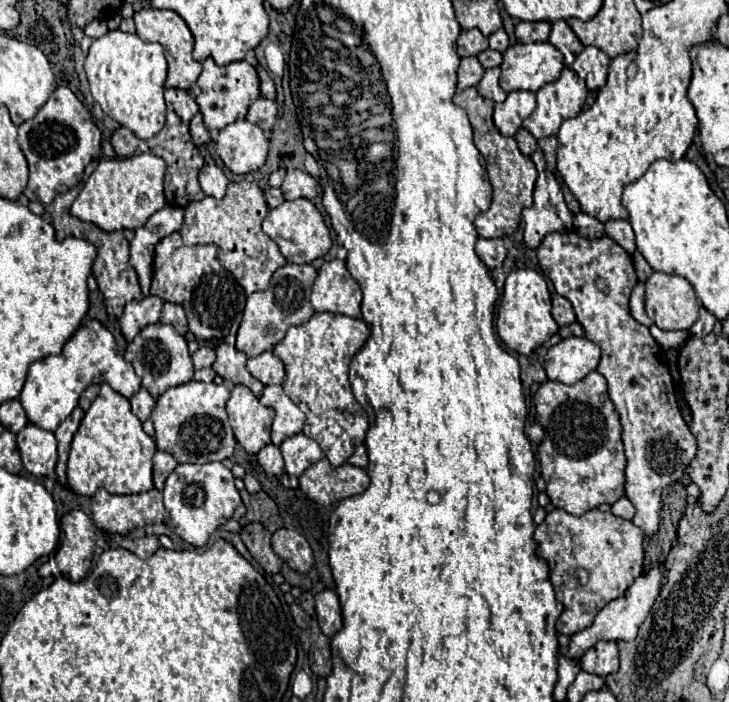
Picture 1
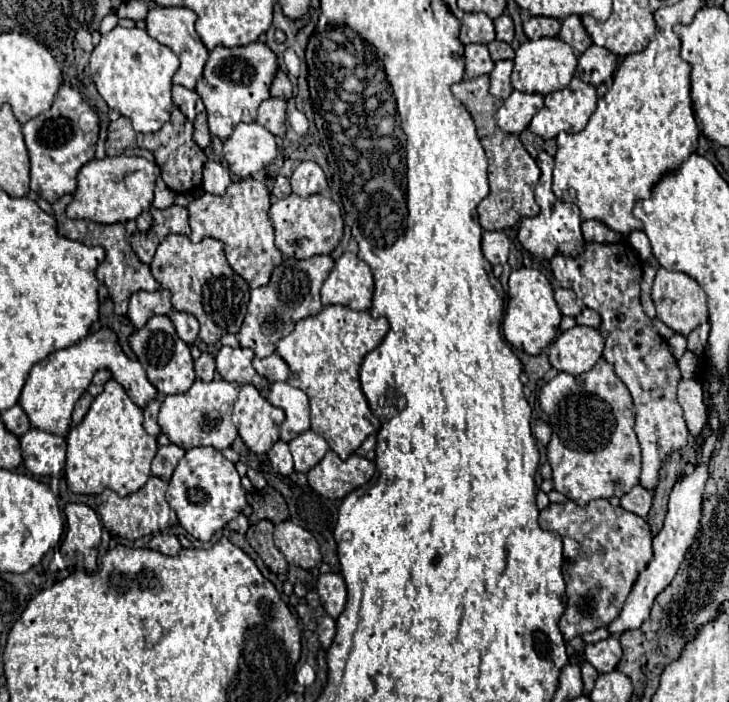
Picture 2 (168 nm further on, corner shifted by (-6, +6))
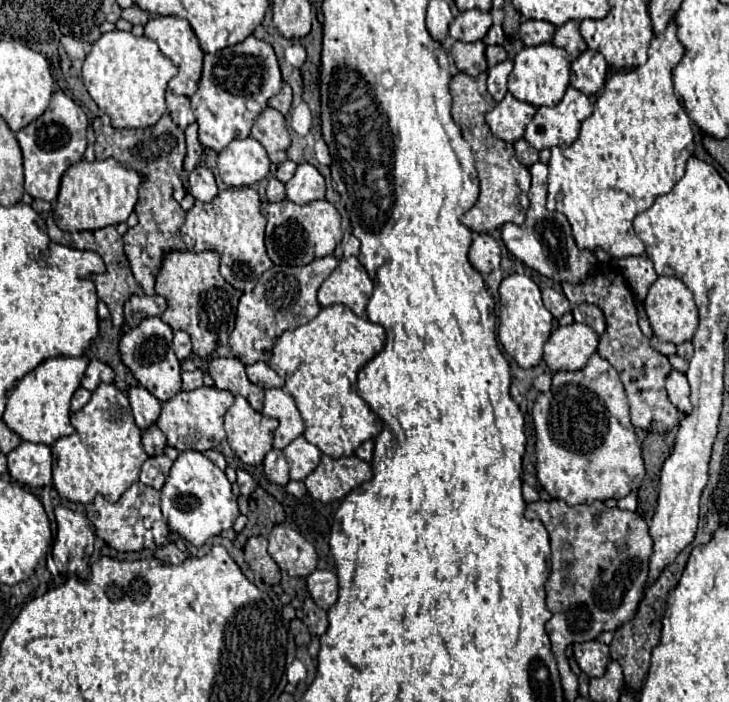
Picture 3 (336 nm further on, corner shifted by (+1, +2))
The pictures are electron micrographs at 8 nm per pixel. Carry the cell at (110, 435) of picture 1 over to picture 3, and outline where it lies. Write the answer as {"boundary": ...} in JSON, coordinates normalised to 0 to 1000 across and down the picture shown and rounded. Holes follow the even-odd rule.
{"boundary":[[[141,546],[125,563],[125,571],[111,585],[97,591],[97,605],[103,608],[103,617],[78,625],[75,634],[70,637],[73,640],[73,688],[78,702],[103,717],[125,717],[133,702],[139,702],[152,717],[163,714],[163,708],[185,685],[191,685],[193,662],[202,654],[202,645],[196,642],[196,634],[193,634],[193,614],[185,605],[174,566],[158,548]]]}

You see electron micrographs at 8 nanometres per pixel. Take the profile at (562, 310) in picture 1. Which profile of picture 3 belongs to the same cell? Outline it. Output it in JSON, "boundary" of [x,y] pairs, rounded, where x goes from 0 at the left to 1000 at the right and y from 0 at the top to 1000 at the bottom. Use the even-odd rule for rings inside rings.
{"boundary":[[[745,412],[745,432],[750,434],[750,440],[756,443],[756,449],[761,454],[767,454],[783,443],[783,432],[778,429],[778,423],[761,412]]]}

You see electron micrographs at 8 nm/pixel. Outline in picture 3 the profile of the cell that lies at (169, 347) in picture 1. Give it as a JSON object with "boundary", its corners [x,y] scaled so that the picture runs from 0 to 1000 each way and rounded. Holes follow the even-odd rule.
{"boundary":[[[199,452],[182,472],[169,477],[163,489],[169,517],[182,528],[191,548],[196,548],[218,571],[232,571],[248,557],[248,520],[237,500],[237,469],[221,452]]]}

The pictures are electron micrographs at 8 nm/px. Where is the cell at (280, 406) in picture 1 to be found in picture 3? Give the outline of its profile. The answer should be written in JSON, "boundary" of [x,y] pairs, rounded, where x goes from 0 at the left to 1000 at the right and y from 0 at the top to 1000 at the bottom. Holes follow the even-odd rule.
{"boundary":[[[366,554],[364,557],[364,574],[361,585],[364,594],[377,594],[383,600],[383,608],[377,614],[374,637],[391,640],[402,625],[416,620],[416,597],[405,577],[405,568],[391,560],[388,554]]]}

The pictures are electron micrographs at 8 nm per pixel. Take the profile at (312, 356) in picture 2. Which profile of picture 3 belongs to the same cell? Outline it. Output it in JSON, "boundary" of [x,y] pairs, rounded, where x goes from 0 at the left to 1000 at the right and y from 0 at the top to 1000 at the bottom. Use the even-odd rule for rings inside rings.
{"boundary":[[[451,434],[424,460],[391,472],[377,494],[369,520],[391,540],[391,557],[402,563],[418,600],[418,625],[451,651],[484,648],[487,640],[520,620],[523,597],[490,560],[492,526],[514,509],[528,489],[528,469],[506,454],[490,452],[473,434]]]}

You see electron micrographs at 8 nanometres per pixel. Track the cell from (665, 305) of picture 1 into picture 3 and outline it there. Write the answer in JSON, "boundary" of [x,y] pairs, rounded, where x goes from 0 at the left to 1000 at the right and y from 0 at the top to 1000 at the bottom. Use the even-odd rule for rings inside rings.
{"boundary":[[[901,395],[901,400],[890,409],[890,417],[885,426],[885,443],[888,443],[896,474],[907,486],[931,491],[951,483],[956,472],[956,437],[951,429],[951,417],[929,395]]]}

